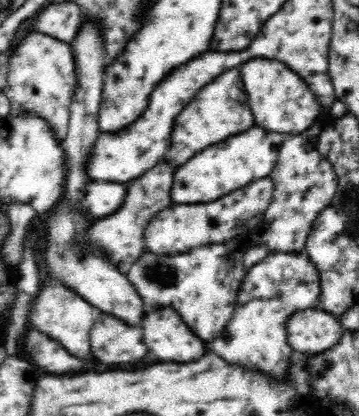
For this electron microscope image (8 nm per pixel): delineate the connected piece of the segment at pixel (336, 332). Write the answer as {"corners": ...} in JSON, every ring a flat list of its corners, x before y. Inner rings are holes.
{"corners":[[319,307,295,310,286,320,288,345,311,356,334,347,343,334,338,317]]}

